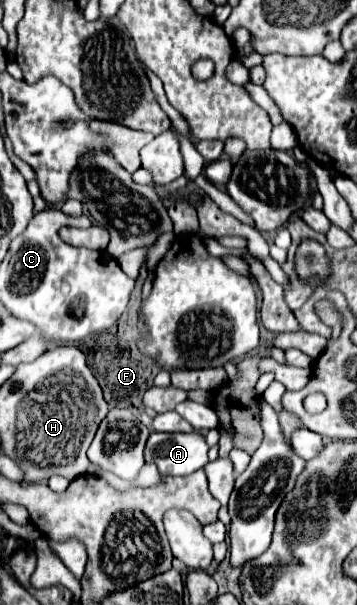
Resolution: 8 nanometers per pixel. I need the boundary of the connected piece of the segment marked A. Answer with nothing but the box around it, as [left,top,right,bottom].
[145,433,207,475]

